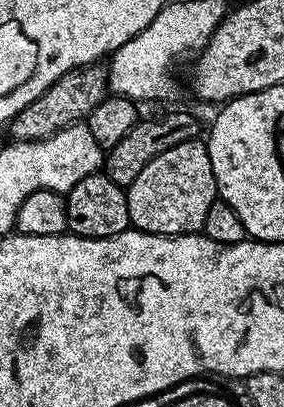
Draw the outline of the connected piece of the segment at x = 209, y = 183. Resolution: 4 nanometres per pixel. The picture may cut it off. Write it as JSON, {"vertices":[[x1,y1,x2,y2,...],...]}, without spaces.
{"vertices":[[204,139,179,142,171,150,163,150,143,170,127,189,129,223,136,231,156,236,192,236,200,233,207,222,207,210,219,198,215,174,211,170,211,154]]}

